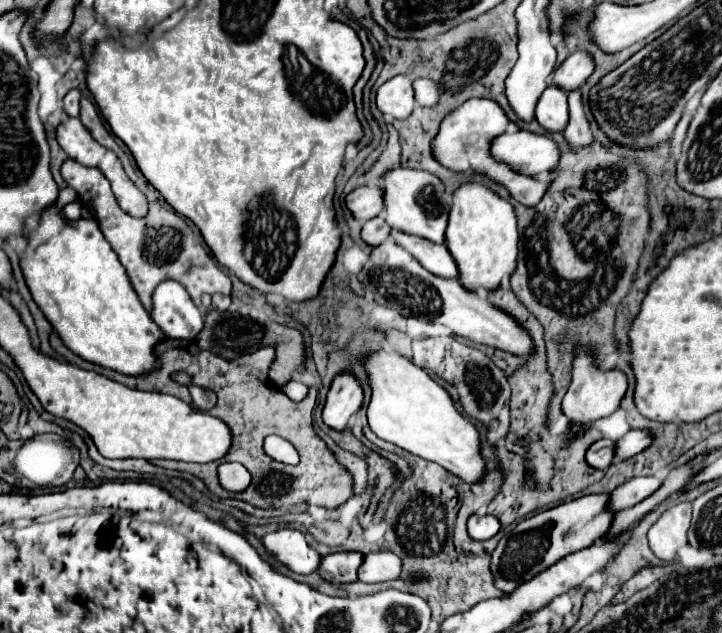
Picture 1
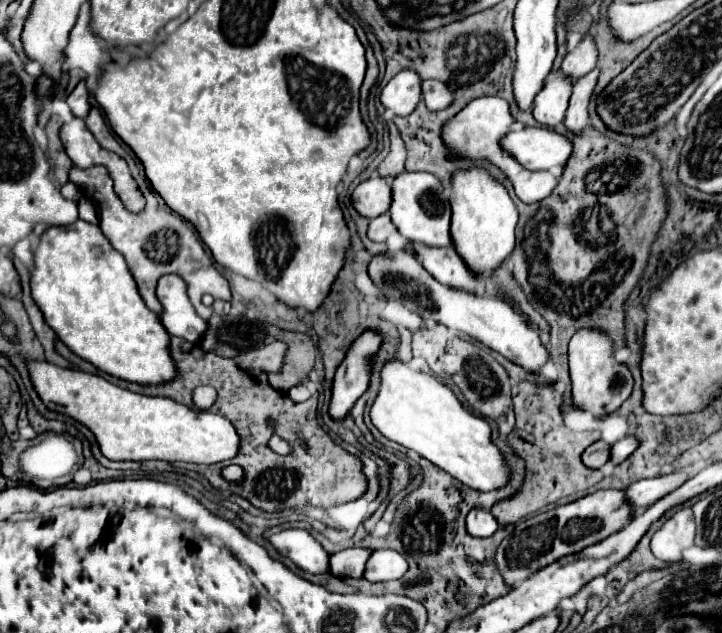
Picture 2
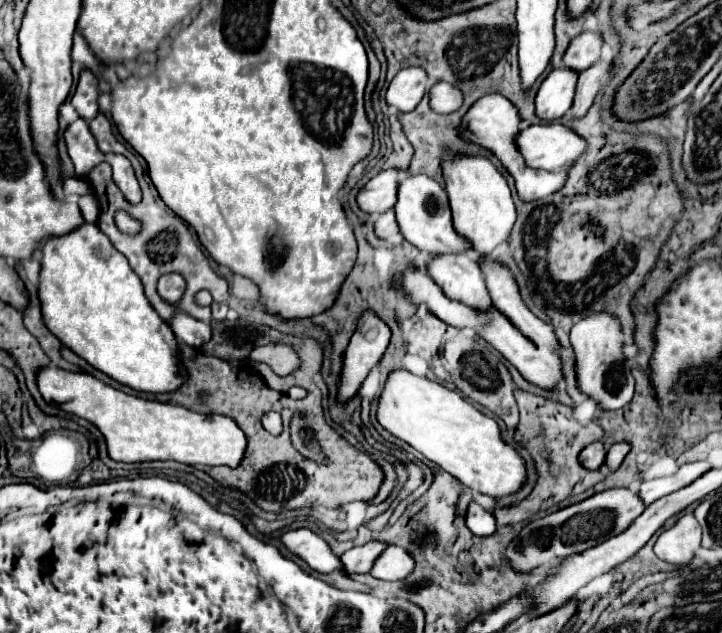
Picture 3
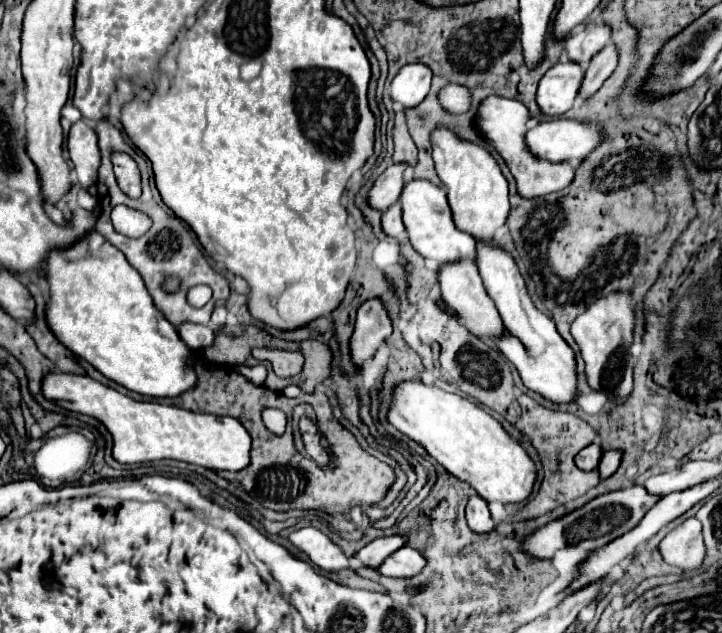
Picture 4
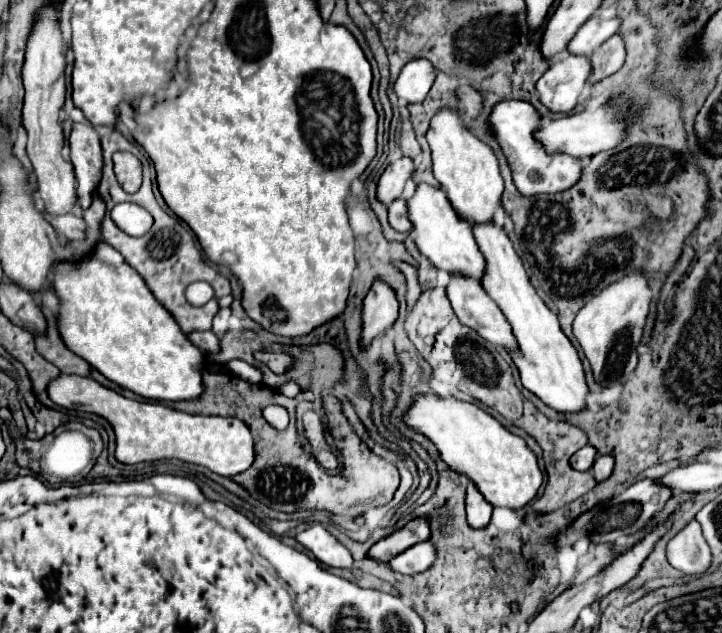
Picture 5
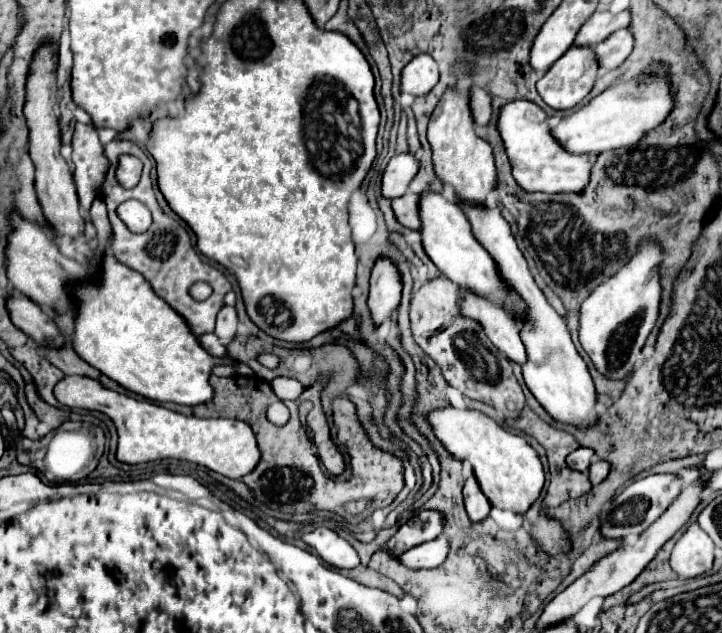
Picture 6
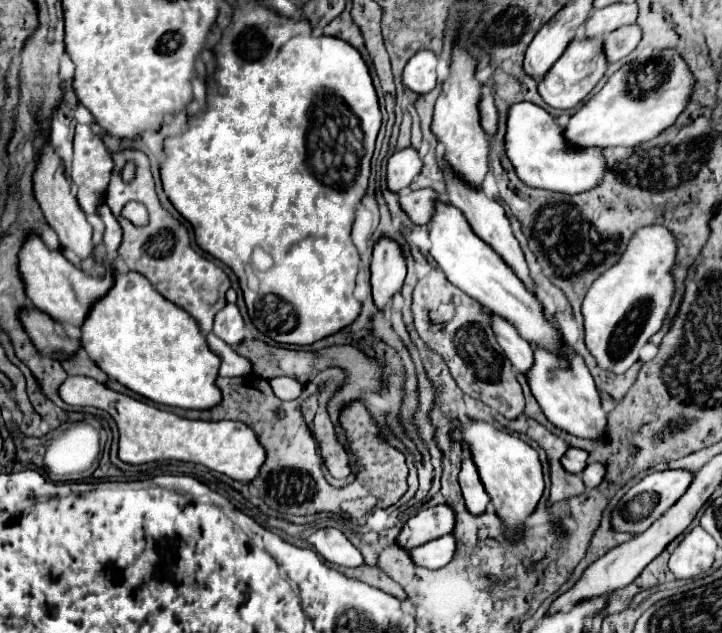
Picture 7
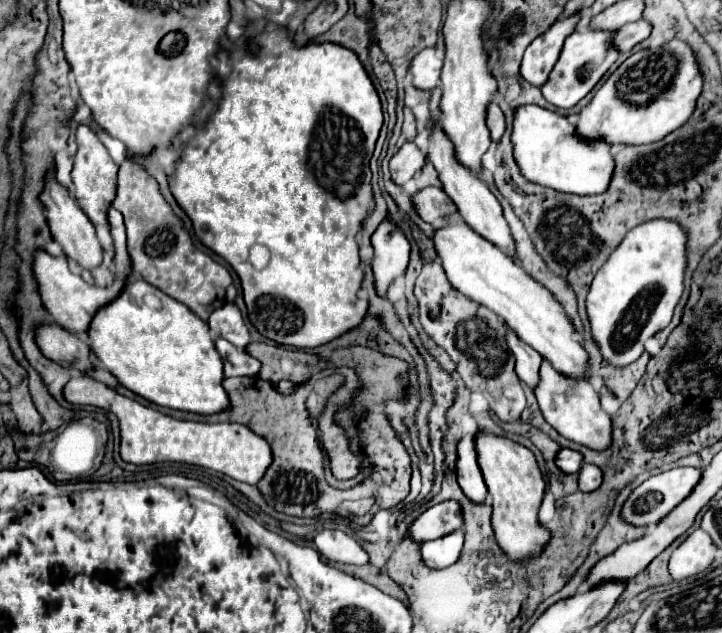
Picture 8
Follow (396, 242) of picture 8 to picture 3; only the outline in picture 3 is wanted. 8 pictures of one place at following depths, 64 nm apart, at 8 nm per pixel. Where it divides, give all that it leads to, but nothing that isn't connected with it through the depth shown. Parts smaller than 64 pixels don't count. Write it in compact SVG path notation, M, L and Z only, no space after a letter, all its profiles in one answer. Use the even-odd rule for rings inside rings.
M366 308L360 316L360 322L356 326L356 332L350 338L350 344L344 356L340 394L338 394L342 402L346 402L358 392L368 370L384 354L388 340L390 340L388 324L382 318L378 318L372 308Z

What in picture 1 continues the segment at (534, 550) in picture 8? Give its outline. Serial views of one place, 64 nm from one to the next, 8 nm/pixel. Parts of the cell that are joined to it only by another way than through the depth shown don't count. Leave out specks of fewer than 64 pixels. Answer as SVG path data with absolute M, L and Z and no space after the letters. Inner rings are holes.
M380 350L366 362L372 386L372 400L368 406L368 424L372 432L424 460L440 464L444 470L460 476L466 484L482 482L486 476L486 460L482 456L482 440L478 426L462 416L452 396L436 384L426 370L414 366L396 352Z

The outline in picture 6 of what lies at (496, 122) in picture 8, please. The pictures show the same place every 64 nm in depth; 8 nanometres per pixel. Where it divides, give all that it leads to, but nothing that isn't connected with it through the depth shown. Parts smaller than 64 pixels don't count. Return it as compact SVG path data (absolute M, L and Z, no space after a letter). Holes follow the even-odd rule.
M472 86L472 94L470 94L470 106L474 112L474 122L480 130L486 130L490 120L492 120L492 98L486 90Z

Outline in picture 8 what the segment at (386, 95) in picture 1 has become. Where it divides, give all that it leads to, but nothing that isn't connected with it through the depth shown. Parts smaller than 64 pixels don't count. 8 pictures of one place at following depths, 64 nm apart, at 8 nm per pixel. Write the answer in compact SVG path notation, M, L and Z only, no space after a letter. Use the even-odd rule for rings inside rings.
M424 48L420 54L416 54L410 66L410 72L414 74L414 86L432 90L440 82L442 64L442 56L436 48Z

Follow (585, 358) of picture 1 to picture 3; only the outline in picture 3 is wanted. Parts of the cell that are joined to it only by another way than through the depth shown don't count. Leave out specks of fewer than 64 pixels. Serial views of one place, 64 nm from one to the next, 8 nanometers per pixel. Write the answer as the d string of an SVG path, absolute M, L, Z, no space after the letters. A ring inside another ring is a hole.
M596 312L596 316L582 318L570 330L570 342L576 354L578 386L584 394L600 402L604 410L618 410L626 406L634 396L634 378L630 362L624 358L624 330L618 316L610 312Z

